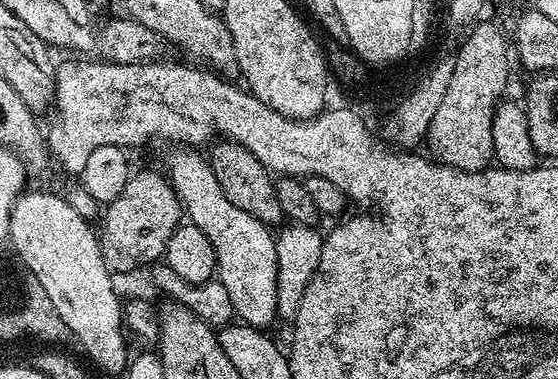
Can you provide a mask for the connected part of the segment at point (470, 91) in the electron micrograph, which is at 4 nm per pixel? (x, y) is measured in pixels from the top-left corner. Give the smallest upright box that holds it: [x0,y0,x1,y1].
[424,21,510,171]

